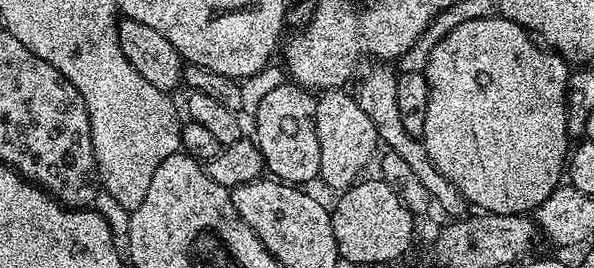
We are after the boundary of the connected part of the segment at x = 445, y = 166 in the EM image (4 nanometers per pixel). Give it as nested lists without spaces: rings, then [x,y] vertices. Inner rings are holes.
[[[502,16],[466,20],[457,25],[433,48],[425,69],[429,84],[429,112],[425,112],[425,128],[422,141],[429,152],[429,160],[443,175],[459,189],[468,203],[489,214],[521,214],[534,212],[560,185],[565,174],[565,163],[569,157],[569,135],[567,133],[567,83],[569,66],[560,54],[540,44],[527,33],[524,26]]]

